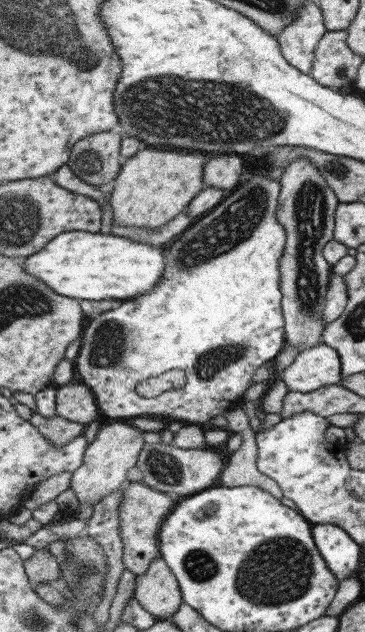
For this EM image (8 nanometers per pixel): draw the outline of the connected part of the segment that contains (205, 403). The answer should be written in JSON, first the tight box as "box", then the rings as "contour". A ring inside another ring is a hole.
{"box":[74,175,286,425],"contour":[[[266,175],[248,178],[238,189],[227,193],[220,204],[197,218],[178,236],[178,241],[170,247],[165,246],[162,277],[150,293],[116,302],[114,307],[96,315],[84,327],[74,372],[76,381],[92,392],[103,415],[113,418],[163,415],[185,424],[199,425],[242,403],[242,393],[252,385],[256,369],[271,360],[284,346],[282,294],[277,269],[286,232],[276,222],[279,189],[280,183]],[[178,367],[186,377],[181,389],[166,390],[150,398],[136,394],[134,387],[142,379],[158,377]]]}

